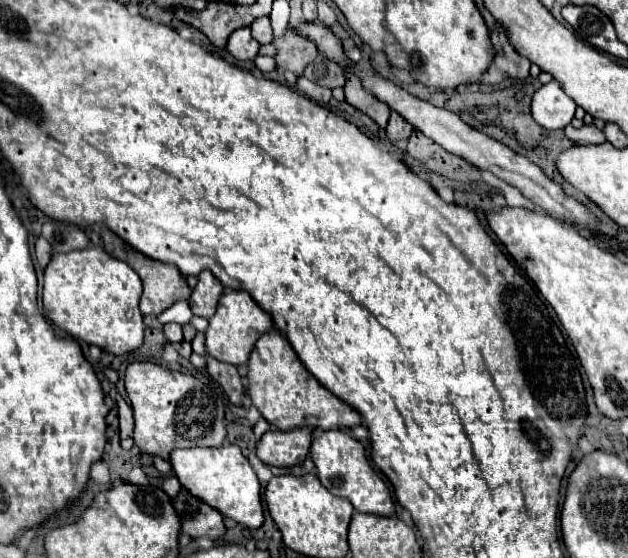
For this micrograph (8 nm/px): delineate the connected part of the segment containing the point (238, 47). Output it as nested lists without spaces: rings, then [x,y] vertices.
[[[248,26],[234,30],[226,44],[226,50],[238,60],[254,60],[258,54],[258,48],[260,48],[260,44],[252,38]]]

